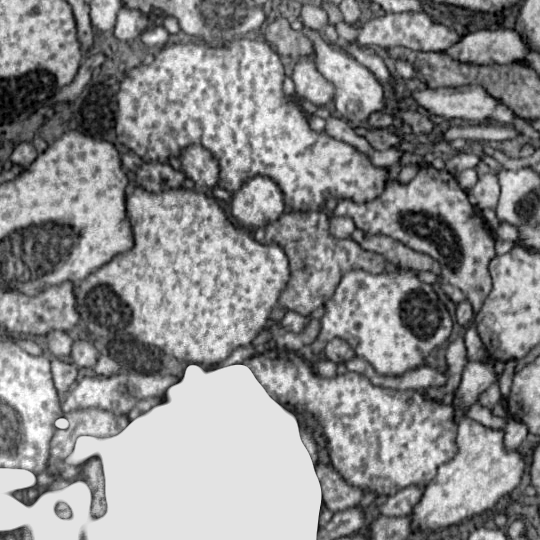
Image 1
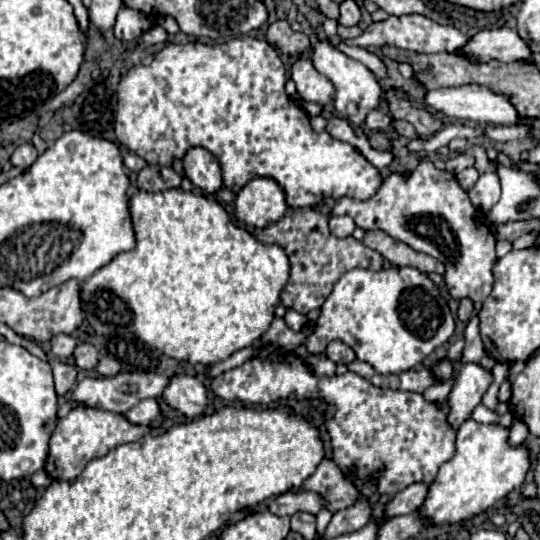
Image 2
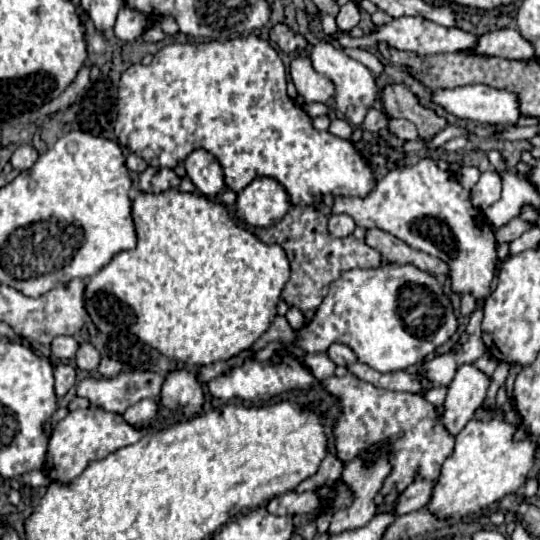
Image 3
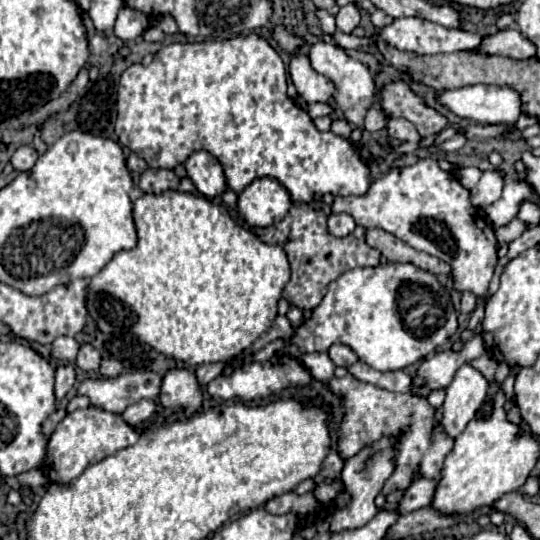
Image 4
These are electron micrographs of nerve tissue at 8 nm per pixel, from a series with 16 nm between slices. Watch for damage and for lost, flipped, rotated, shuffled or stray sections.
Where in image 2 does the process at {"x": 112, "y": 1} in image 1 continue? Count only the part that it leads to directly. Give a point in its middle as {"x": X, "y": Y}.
{"x": 106, "y": 5}

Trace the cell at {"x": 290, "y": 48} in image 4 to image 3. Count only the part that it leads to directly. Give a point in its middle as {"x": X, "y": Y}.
{"x": 288, "y": 42}

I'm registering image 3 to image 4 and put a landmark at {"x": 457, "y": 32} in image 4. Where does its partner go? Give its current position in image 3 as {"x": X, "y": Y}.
{"x": 457, "y": 32}

